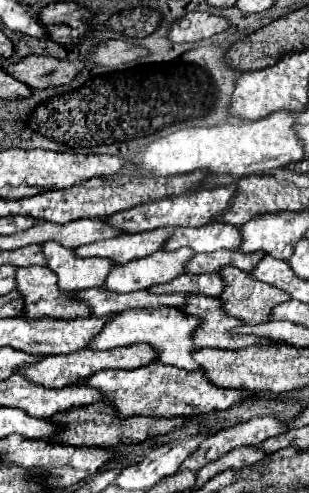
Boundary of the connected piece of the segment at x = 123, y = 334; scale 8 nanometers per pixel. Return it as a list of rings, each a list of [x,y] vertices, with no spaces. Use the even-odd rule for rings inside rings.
[[[161,307],[161,309],[125,309],[121,313],[115,313],[103,325],[101,333],[97,333],[97,337],[93,337],[93,345],[89,345],[89,349],[103,351],[103,349],[115,349],[115,347],[125,347],[125,345],[135,345],[135,343],[147,343],[147,345],[153,345],[153,349],[157,349],[157,353],[161,353],[161,357],[157,357],[159,363],[193,371],[193,369],[197,369],[197,363],[191,357],[191,351],[195,351],[191,335],[193,335],[197,323],[199,323],[197,317],[177,313],[177,309],[165,309],[165,307]]]

